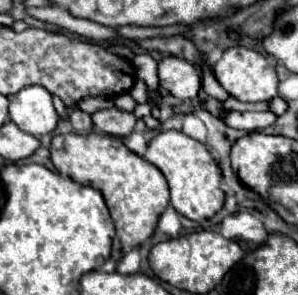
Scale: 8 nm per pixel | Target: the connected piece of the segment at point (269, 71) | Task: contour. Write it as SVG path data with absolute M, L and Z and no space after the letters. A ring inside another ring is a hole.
M244 46L228 48L222 58L214 64L212 68L216 80L222 84L222 88L236 100L240 102L262 102L262 100L272 100L278 92L278 76L274 70L274 64L262 56L260 52L254 52Z

